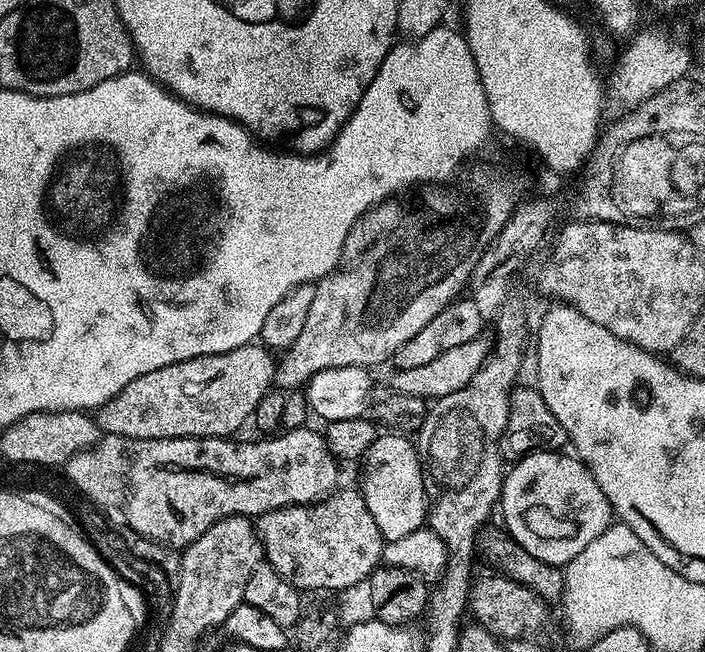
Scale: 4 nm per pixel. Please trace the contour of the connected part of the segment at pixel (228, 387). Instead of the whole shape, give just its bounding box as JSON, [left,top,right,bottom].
[95,342,277,440]

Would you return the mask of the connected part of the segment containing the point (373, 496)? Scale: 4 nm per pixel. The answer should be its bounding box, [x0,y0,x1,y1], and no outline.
[362,435,428,541]

